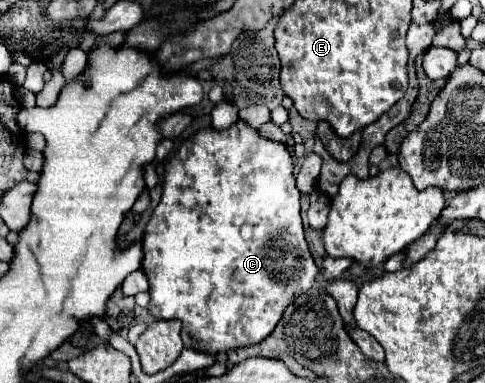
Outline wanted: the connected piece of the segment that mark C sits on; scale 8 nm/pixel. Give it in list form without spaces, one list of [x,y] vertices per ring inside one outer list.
[[[241,120],[235,122],[227,130],[205,128],[205,130],[197,132],[195,136],[191,136],[189,140],[185,140],[181,144],[179,152],[165,166],[163,196],[161,196],[161,202],[155,208],[151,220],[147,222],[147,228],[143,234],[143,262],[141,262],[141,266],[143,266],[143,272],[147,274],[149,286],[151,286],[149,288],[151,302],[149,302],[147,310],[155,318],[163,316],[163,318],[181,320],[183,322],[183,342],[185,342],[185,346],[189,346],[193,350],[219,354],[225,350],[251,346],[251,344],[265,340],[271,334],[271,330],[277,326],[281,314],[293,302],[293,298],[297,298],[299,294],[309,290],[315,284],[317,274],[319,274],[319,268],[315,266],[313,256],[311,256],[307,242],[305,242],[301,214],[299,214],[299,196],[301,194],[295,188],[295,176],[293,176],[293,156],[287,152],[287,146],[281,142],[271,142],[271,140],[261,138],[255,128],[247,126]]]

